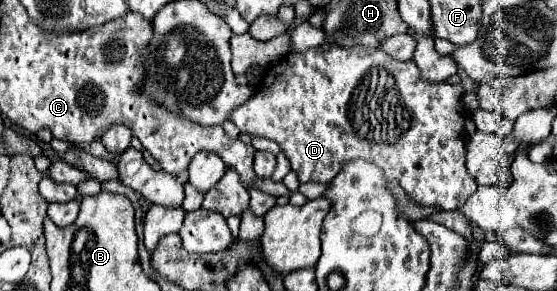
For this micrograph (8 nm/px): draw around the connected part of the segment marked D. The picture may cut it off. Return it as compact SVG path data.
M367 47L309 49L305 53L289 53L281 61L269 65L253 97L231 111L229 119L237 123L241 133L267 137L281 145L289 155L291 167L301 183L327 183L337 175L337 167L345 159L363 157L377 163L391 183L399 183L405 193L419 205L437 205L443 211L455 211L477 189L475 179L465 167L465 105L463 85L429 83L421 77L413 59L397 61L385 51Z

